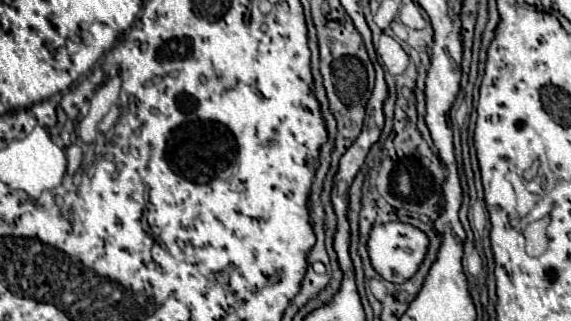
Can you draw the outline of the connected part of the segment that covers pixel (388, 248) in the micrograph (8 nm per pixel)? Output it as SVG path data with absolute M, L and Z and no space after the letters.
M389 222L389 224L377 224L371 230L369 242L367 242L367 250L369 250L369 258L373 268L389 282L405 282L409 280L419 266L425 260L429 248L429 238L425 232L421 232L419 228L405 224L405 222Z

